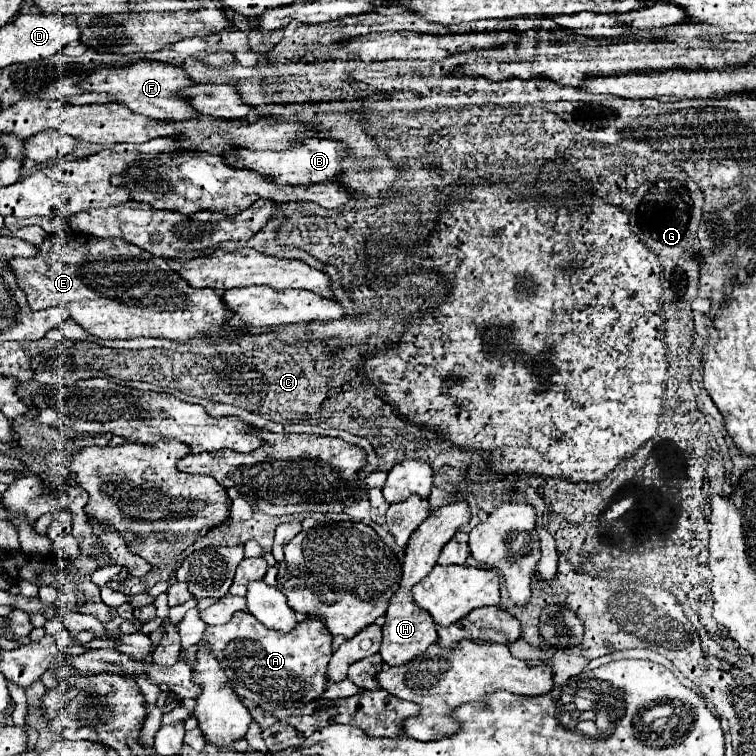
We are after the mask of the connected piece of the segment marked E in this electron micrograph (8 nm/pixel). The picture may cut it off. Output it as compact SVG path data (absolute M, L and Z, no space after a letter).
M53 234L49 240L37 246L39 254L33 258L13 258L9 260L11 270L17 276L17 284L27 294L27 302L31 310L45 310L51 306L65 306L71 312L71 318L89 334L97 338L167 338L175 342L189 342L195 336L209 338L215 342L235 342L245 334L261 334L263 330L253 328L235 328L229 324L233 312L225 304L225 300L213 288L193 288L185 282L165 258L157 258L125 240L111 238L89 238L85 234L77 234L67 240L67 234Z

